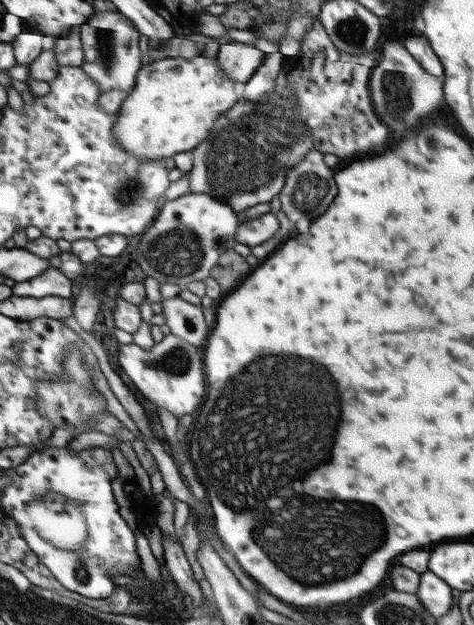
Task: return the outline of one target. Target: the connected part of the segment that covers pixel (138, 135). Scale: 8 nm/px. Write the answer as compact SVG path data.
M202 54L197 55L196 57L191 57L186 59L185 57L172 57L164 58L162 60L153 60L151 63L148 63L143 66L139 71L137 77L137 85L128 94L128 97L123 101L121 110L117 114L118 119L116 120L114 129L115 135L117 136L118 143L126 150L129 151L132 155L135 155L138 159L143 159L143 161L161 161L160 159L166 159L166 157L174 157L178 153L191 151L196 147L201 141L204 141L210 133L212 133L212 123L217 119L217 115L220 115L222 112L225 112L227 109L230 109L234 103L238 102L239 99L234 94L234 81L228 79L221 71L221 67L218 67L217 59L208 59L204 58Z

